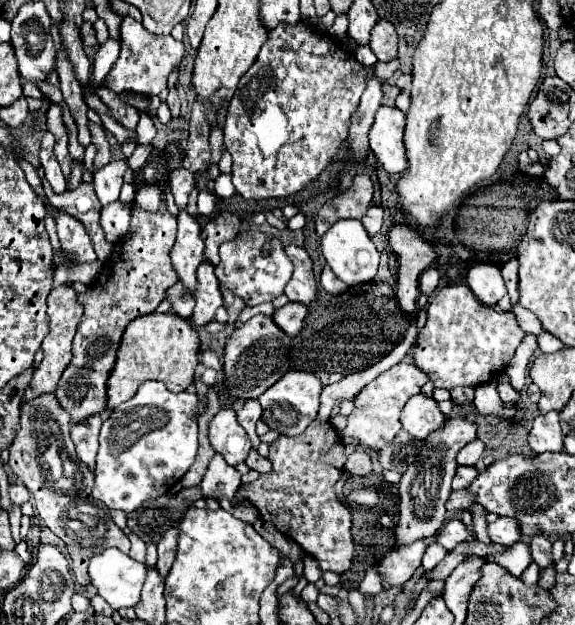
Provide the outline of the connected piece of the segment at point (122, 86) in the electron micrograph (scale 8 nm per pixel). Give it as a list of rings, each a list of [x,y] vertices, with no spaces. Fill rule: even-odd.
[[[124,17],[120,25],[120,55],[104,79],[104,85],[114,93],[138,93],[146,97],[160,95],[168,85],[170,71],[180,65],[184,57],[184,43],[170,35],[152,35],[142,23]]]

